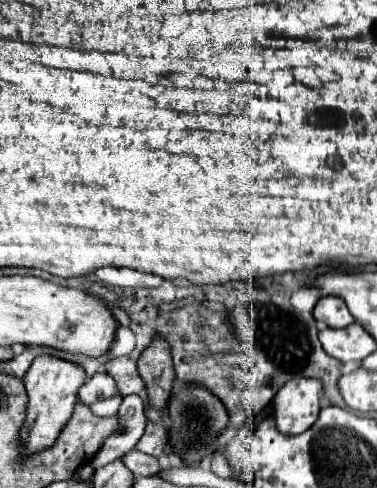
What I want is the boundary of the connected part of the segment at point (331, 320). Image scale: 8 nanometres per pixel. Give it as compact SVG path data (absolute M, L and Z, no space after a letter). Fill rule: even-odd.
M335 295L321 297L319 303L315 305L313 315L317 321L323 321L327 327L347 327L355 321L353 315L349 313L345 301Z

